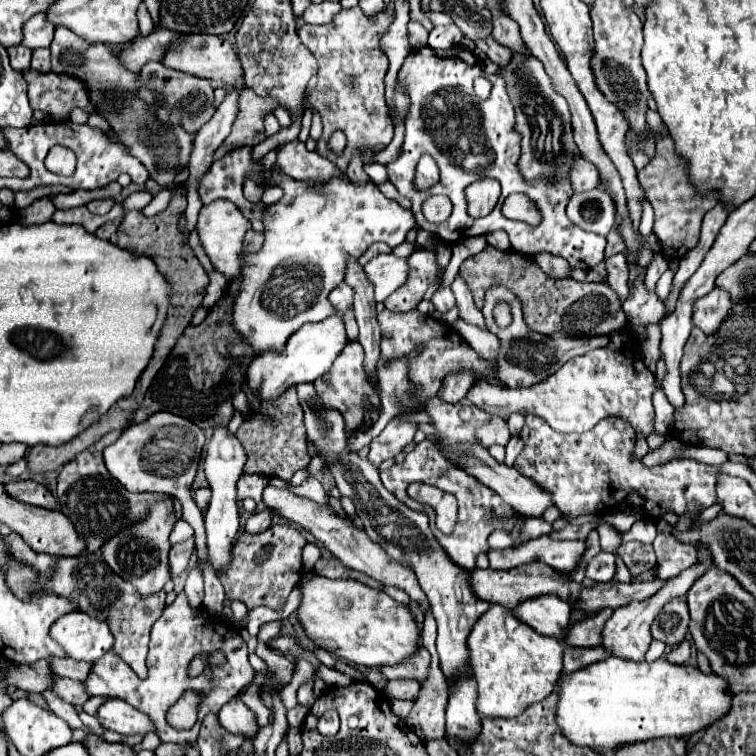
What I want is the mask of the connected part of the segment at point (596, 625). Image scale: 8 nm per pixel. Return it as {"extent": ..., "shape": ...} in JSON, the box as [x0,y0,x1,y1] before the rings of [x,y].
{"extent":[567,609,611,647],"shape":[[[603,609],[597,613],[597,617],[585,617],[577,625],[569,629],[567,643],[575,647],[593,647],[601,643],[601,629],[605,627],[605,621],[611,617],[611,609]]]}

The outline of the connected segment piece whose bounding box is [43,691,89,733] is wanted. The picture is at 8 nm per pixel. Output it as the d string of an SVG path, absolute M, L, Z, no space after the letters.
M45 691L43 695L45 695L47 703L49 703L49 709L51 709L57 717L65 719L73 729L83 729L83 731L87 731L87 733L89 733L89 727L85 727L85 725L81 723L81 719L77 717L77 713L75 713L73 705L69 705L69 703L61 701L61 699L59 699L55 693L51 693L51 691Z

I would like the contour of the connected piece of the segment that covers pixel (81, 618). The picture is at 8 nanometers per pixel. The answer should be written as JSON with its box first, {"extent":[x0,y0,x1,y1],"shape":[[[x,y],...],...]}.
{"extent":[49,611,113,663],"shape":[[[83,611],[61,615],[51,625],[49,635],[61,645],[67,657],[89,663],[103,657],[113,645],[109,625],[105,625],[105,621],[85,615]]]}

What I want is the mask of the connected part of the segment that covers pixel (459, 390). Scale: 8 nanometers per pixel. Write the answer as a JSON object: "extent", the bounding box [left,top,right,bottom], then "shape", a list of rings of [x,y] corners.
{"extent":[439,373,477,403],"shape":[[[449,373],[449,377],[445,377],[445,383],[439,389],[441,399],[449,401],[449,403],[457,403],[465,397],[467,389],[477,381],[475,373]]]}

